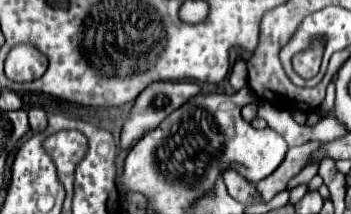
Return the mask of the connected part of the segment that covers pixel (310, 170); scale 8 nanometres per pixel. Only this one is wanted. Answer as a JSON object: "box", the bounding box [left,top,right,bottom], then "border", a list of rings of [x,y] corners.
{"box":[286,163,319,191],"border":[[[317,163],[309,164],[306,167],[304,167],[298,175],[293,177],[289,181],[286,190],[290,191],[292,188],[294,188],[300,184],[309,183],[310,180],[315,175],[317,175],[318,168],[319,168],[319,164],[317,164]]]}

